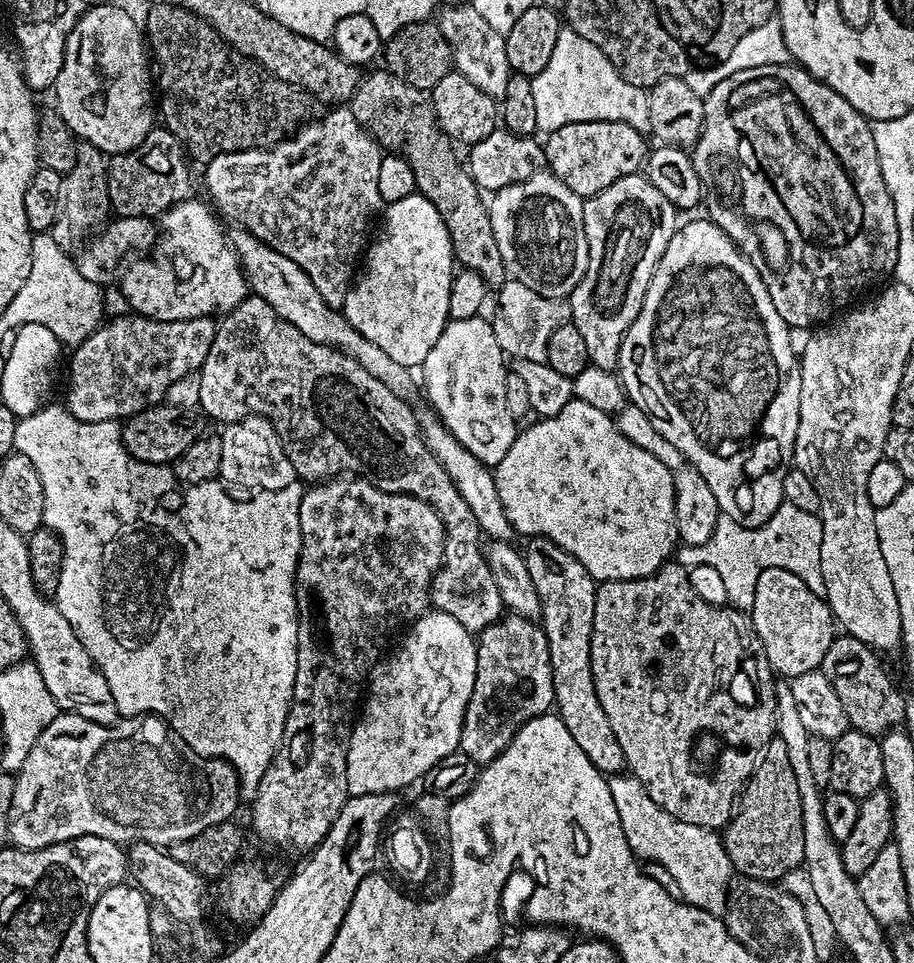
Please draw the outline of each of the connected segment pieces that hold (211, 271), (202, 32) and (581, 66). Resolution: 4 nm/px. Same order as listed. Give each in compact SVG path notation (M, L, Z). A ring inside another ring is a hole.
M189 198L173 204L158 220L162 242L164 238L165 246L172 252L184 252L184 260L188 263L188 272L192 277L188 281L180 280L168 260L160 260L157 264L152 260L134 261L128 269L123 269L118 285L125 302L132 307L129 309L135 315L162 322L178 322L209 316L215 313L215 308L221 308L221 313L227 314L249 295L244 269L236 257L236 251L232 249L229 233L224 233L220 225L221 217L207 203L204 205L196 199Z
M174 2L168 4L156 4L148 12L148 28L146 24L146 40L150 45L150 56L160 67L160 80L158 76L158 88L164 91L164 120L163 123L168 126L175 125L175 120L180 123L178 127L178 135L187 151L193 157L207 157L209 153L217 152L249 152L251 148L270 148L274 144L279 144L285 138L297 133L305 124L309 123L317 115L316 107L318 101L315 96L311 96L308 92L303 92L298 86L294 86L290 82L282 82L282 78L278 78L274 74L270 74L259 64L257 60L252 60L248 56L244 56L238 50L234 50L234 46L230 46L225 40L216 33L215 28L211 28L209 24L200 16L195 16L190 10L179 8Z
M567 26L561 27L554 54L546 65L546 84L578 84L566 86L578 102L582 100L590 108L596 110L596 120L606 122L626 122L641 130L647 129L650 122L650 102L645 89L634 86L629 80L620 77L620 70L611 64L608 56L594 42L590 42L582 34ZM574 88L578 88L574 92ZM582 88L582 92L580 92Z

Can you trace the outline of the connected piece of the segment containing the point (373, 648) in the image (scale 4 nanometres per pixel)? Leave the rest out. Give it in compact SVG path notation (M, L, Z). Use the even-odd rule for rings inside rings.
M350 475L305 487L298 522L300 557L294 597L298 638L294 642L292 704L274 758L251 800L252 828L258 839L284 852L308 854L326 838L348 800L348 740L362 700L362 685L385 651L388 632L403 629L407 620L429 611L432 580L444 561L444 523L425 500L387 492L371 480Z

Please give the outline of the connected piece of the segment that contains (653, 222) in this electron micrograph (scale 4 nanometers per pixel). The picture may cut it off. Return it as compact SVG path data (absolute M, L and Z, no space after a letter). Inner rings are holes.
M643 174L618 178L614 186L606 186L606 190L587 197L583 203L586 238L589 242L589 266L585 276L572 291L570 322L578 326L582 338L586 338L589 361L600 368L612 370L619 365L624 335L642 312L642 304L654 278L654 270L662 254L666 254L670 238L678 231L678 209L670 202L670 198L666 198L666 194L662 194L662 190L658 190L658 186L651 184Z

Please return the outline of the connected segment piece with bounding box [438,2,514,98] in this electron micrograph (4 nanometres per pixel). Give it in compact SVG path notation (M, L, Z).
M471 3L456 4L453 8L441 7L438 12L438 23L442 34L452 46L455 60L455 71L461 72L478 90L486 90L486 94L503 98L506 94L507 82L514 73L510 62L507 60L505 46L505 33L499 32L478 14Z

